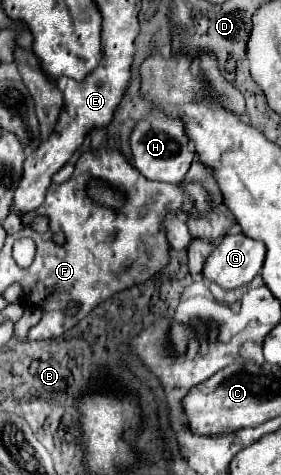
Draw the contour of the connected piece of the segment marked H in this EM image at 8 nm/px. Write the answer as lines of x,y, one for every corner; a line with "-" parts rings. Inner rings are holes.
152,112
150,116
142,118
130,138
130,148
134,154
134,166
148,178
168,184
184,182
184,176
194,160
194,152
190,142
184,134
184,126
176,118
168,118
162,112

